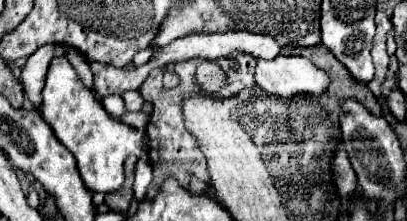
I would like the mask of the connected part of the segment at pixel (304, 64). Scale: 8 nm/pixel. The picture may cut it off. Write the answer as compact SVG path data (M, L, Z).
M277 55L271 61L257 59L255 83L267 93L287 99L299 93L321 95L329 79L305 57Z

